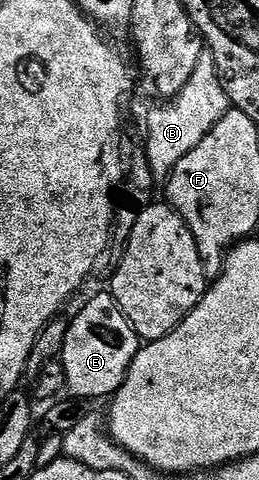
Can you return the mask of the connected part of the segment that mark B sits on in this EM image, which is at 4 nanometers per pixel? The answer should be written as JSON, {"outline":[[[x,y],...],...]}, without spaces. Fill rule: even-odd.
{"outline":[[[206,50],[198,58],[198,66],[194,66],[194,74],[190,74],[190,82],[182,86],[180,93],[165,99],[161,108],[156,108],[148,116],[148,165],[152,171],[153,181],[167,181],[168,176],[206,138],[212,127],[216,125],[230,105],[226,98],[226,90],[222,90],[222,82],[218,82],[218,66],[214,66],[214,58]]]}

